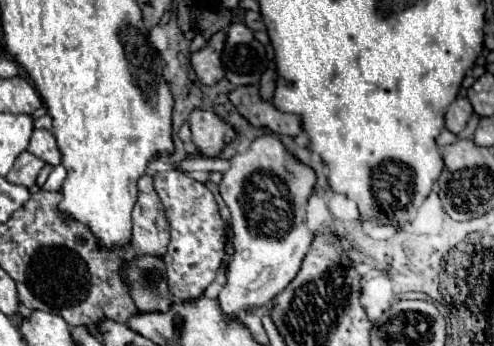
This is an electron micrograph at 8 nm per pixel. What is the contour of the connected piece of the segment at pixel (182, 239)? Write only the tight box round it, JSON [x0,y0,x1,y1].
[153,169,223,301]

